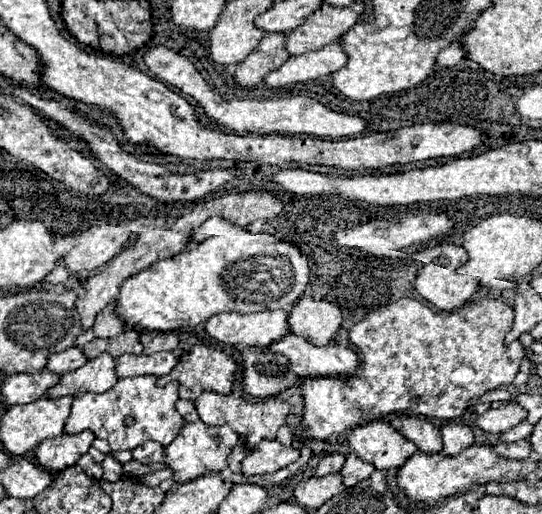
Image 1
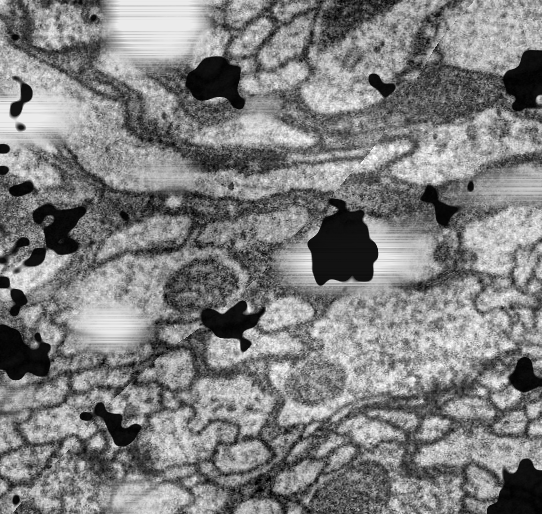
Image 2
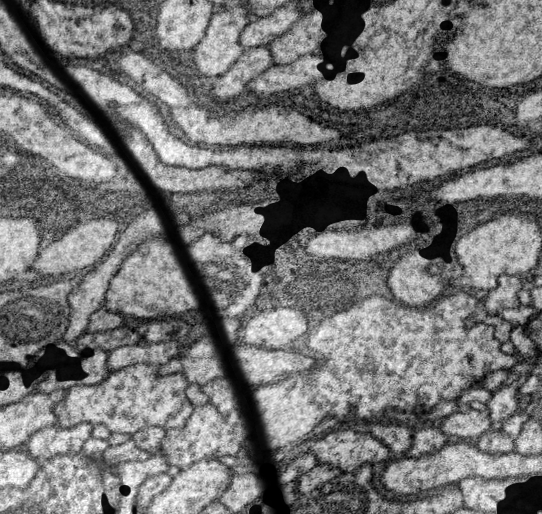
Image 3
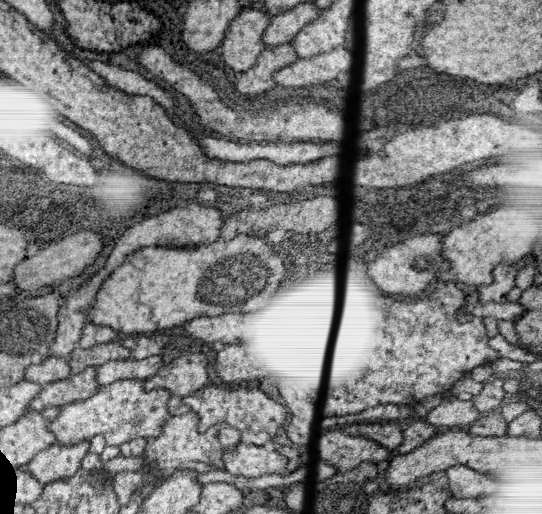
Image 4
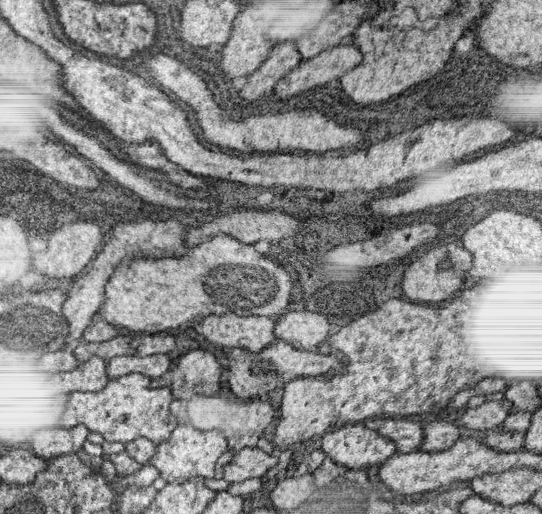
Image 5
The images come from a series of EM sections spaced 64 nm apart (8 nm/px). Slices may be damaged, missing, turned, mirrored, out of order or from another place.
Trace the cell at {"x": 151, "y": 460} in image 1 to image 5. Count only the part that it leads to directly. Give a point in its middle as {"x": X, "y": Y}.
{"x": 142, "y": 451}

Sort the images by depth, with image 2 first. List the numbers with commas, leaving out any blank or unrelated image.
2, 4, 3, 5, 1

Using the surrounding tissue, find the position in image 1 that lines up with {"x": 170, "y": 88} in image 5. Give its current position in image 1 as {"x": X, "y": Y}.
{"x": 158, "y": 77}

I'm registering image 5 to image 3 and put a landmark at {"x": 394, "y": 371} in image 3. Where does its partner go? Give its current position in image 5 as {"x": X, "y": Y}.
{"x": 407, "y": 368}

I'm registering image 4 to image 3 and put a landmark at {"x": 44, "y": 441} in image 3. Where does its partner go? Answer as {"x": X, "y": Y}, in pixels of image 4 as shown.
{"x": 50, "y": 460}

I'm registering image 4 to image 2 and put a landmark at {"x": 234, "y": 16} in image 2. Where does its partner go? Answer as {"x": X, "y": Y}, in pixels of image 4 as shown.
{"x": 261, "y": 7}

